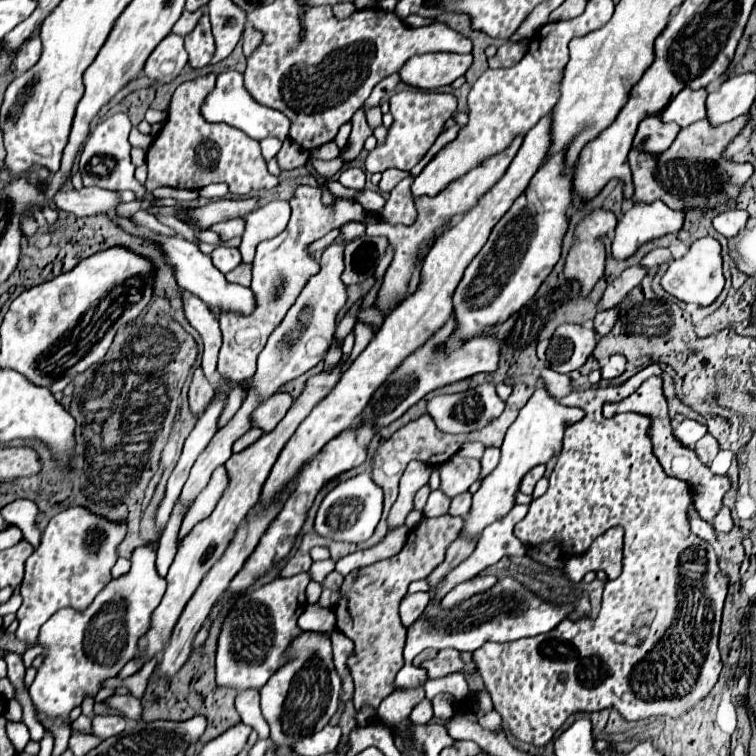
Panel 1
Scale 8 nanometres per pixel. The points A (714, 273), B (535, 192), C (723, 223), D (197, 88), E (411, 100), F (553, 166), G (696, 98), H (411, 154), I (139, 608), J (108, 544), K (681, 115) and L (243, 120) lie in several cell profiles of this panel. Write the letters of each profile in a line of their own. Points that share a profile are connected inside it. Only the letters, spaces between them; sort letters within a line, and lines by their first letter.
A
B F
C
D
E H
G K
I
J
L

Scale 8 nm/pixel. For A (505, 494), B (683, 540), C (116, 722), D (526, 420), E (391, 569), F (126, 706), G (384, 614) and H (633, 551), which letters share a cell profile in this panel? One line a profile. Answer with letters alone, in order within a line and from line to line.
A D
B H
C
E G
F

